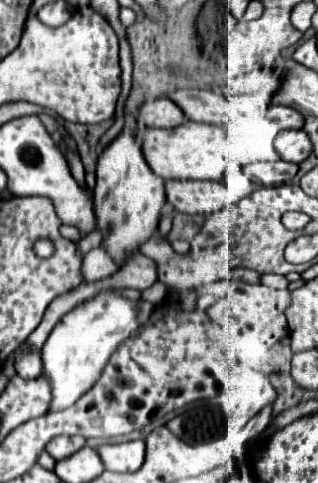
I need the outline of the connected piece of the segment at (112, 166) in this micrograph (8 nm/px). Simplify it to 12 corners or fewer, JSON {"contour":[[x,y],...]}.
{"contour":[[136,116],[98,156],[102,246],[126,252],[154,234],[166,180],[142,154]]}

